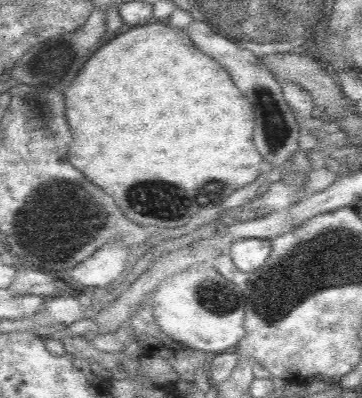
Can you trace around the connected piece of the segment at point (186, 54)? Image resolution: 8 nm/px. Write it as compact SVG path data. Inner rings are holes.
M153 20L145 25L124 28L124 32L120 30L120 34L116 38L102 40L102 44L98 46L102 46L102 48L86 60L86 64L82 66L78 76L66 88L66 116L68 116L70 128L72 128L72 136L74 136L68 156L76 170L80 170L88 180L102 186L108 194L114 196L114 202L118 204L120 212L126 218L130 218L132 222L136 222L140 226L154 224L152 228L168 229L185 226L188 220L191 220L200 211L200 208L204 208L212 202L219 205L222 200L239 188L250 184L261 173L265 163L263 156L253 143L252 128L254 128L255 118L253 106L234 84L230 73L226 72L226 69L223 69L208 54L200 52L184 29Z

